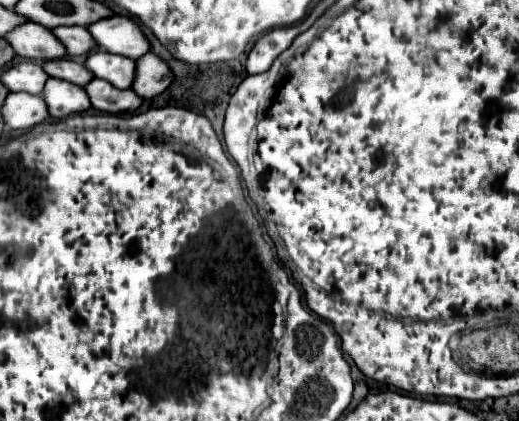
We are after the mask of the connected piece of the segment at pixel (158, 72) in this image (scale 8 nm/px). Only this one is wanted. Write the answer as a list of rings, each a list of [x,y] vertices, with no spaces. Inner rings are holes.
[[[145,53],[143,57],[137,59],[135,79],[133,79],[131,89],[141,99],[151,99],[151,97],[163,93],[171,81],[173,81],[173,73],[167,67],[167,63],[163,63],[153,53]]]

